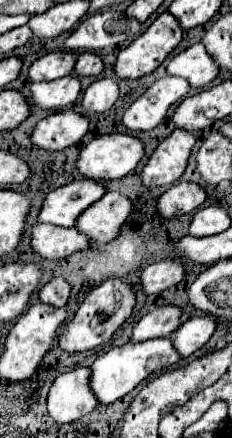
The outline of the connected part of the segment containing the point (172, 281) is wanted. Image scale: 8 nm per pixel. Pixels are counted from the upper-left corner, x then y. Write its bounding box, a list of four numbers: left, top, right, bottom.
[139,259,185,295]

